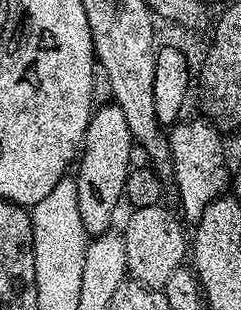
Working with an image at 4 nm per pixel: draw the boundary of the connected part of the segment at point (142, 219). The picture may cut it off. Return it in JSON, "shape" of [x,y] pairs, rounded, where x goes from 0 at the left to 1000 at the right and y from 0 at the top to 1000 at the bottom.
{"shape":[[[660,658],[614,671],[556,671],[535,684],[523,745],[506,755],[498,803],[523,829],[523,877],[577,926],[606,935],[672,935],[697,916],[697,890],[730,877],[780,819],[780,761],[755,748],[759,719],[743,700]]]}

